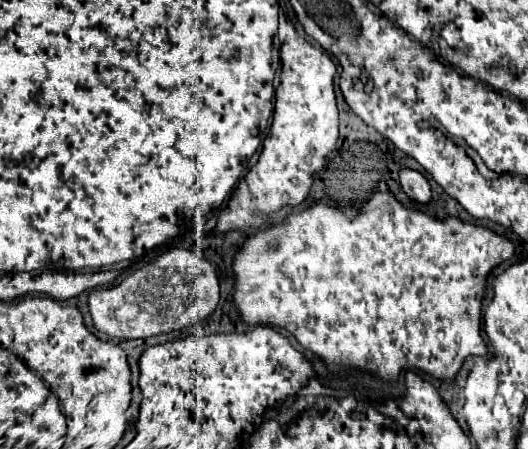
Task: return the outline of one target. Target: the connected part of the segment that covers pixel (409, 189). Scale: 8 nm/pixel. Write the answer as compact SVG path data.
M403 168L399 180L401 180L403 192L405 192L409 198L413 198L413 200L417 200L417 202L421 202L421 204L427 204L427 202L431 200L431 186L429 186L427 178L425 178L421 172Z

